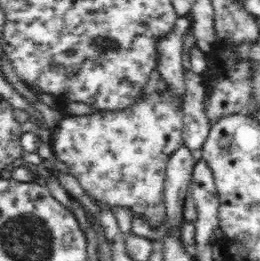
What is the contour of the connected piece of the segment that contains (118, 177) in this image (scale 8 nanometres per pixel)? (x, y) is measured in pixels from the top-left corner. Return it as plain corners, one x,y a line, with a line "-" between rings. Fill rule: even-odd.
155,90
148,97
137,98
134,105
122,110
104,110
92,115
73,116
65,112
62,120
52,132
52,150
57,159
68,166
69,175
74,176
84,191
98,203
104,201
111,206
129,207
133,217
145,217
152,227
164,223
164,186
168,159
183,145
183,103
174,98
172,92

